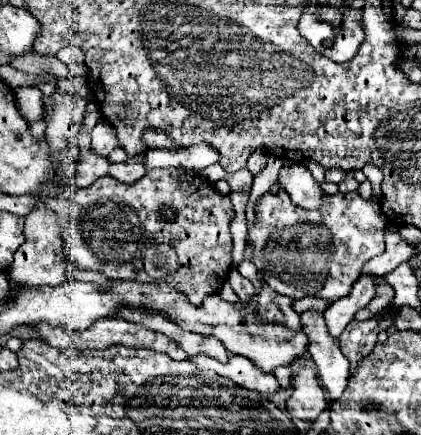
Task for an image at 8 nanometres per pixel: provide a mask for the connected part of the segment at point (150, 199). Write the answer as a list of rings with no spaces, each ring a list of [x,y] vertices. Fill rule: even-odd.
[[[164,168],[164,170],[148,170],[136,184],[126,186],[120,184],[114,178],[102,176],[98,178],[90,188],[78,190],[72,198],[70,208],[70,220],[68,212],[60,216],[62,220],[62,240],[64,240],[64,250],[70,258],[70,264],[78,270],[94,270],[104,274],[110,280],[138,280],[138,282],[168,282],[170,286],[184,290],[188,300],[196,306],[202,304],[204,296],[216,294],[222,284],[226,282],[226,276],[232,268],[230,252],[232,252],[232,236],[230,236],[230,222],[234,218],[232,202],[228,196],[222,196],[214,190],[214,186],[200,176],[198,172],[184,172],[184,168]],[[172,206],[176,210],[174,222],[164,222],[160,218],[160,210]],[[156,242],[166,242],[170,244],[176,254],[178,254],[178,264],[180,268],[170,274],[164,280],[154,280],[146,274],[144,268],[134,268],[134,260],[144,260],[144,252],[148,250],[150,244]]]

